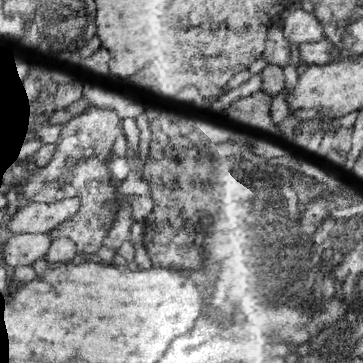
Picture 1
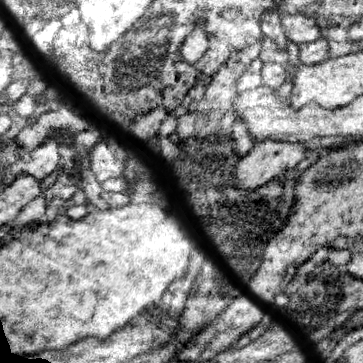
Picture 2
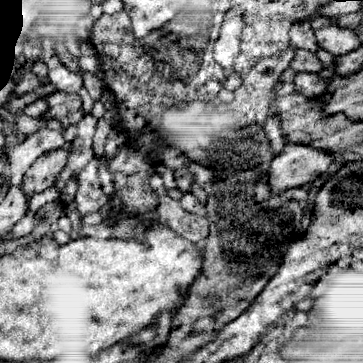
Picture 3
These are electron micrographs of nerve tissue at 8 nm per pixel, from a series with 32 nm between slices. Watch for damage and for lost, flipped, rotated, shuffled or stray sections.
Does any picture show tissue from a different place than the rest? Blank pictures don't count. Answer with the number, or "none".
none

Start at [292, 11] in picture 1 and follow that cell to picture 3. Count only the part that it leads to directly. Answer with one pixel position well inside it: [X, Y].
[339, 42]

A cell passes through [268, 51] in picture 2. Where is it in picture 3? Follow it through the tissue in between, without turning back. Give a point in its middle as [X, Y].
[306, 61]

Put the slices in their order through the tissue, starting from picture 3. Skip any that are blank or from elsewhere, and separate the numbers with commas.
3, 2, 1

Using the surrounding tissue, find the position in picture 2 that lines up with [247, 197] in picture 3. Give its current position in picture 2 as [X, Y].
[217, 198]

